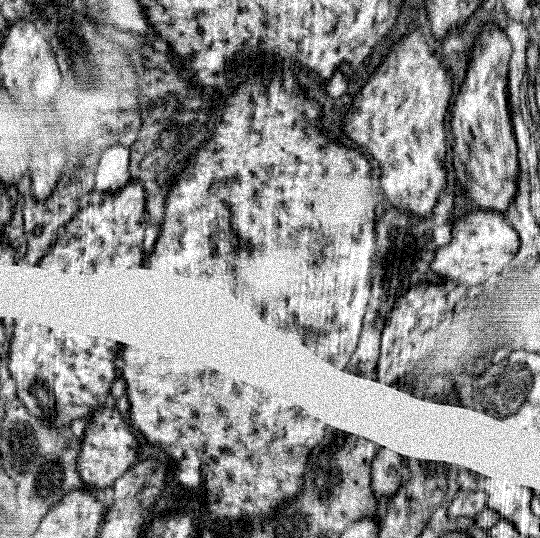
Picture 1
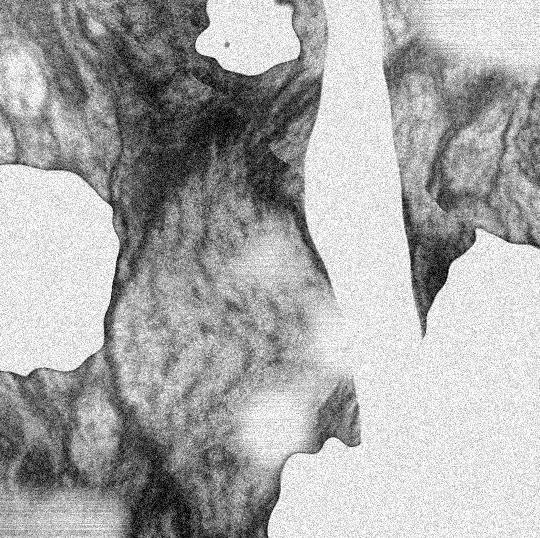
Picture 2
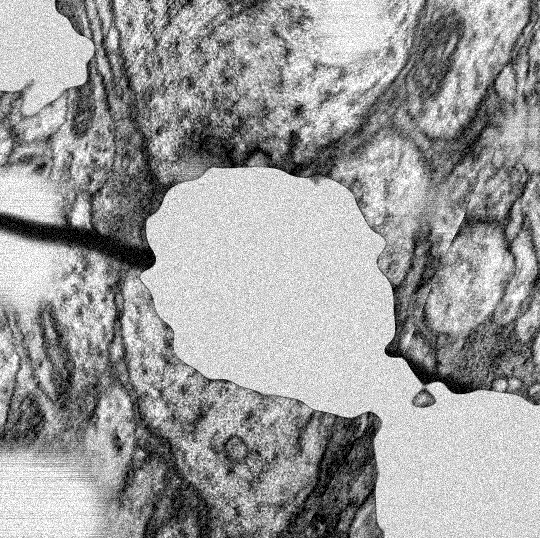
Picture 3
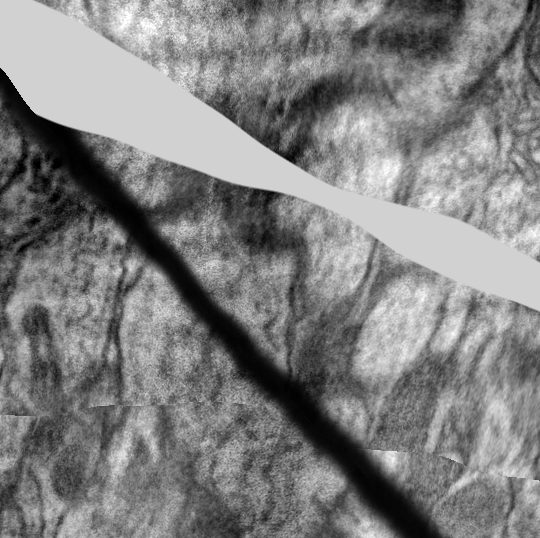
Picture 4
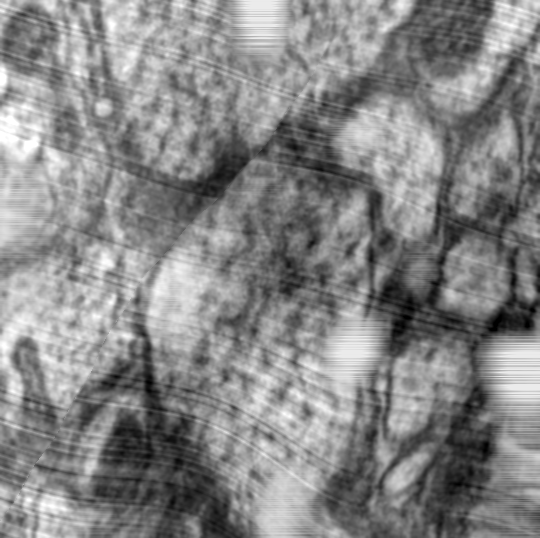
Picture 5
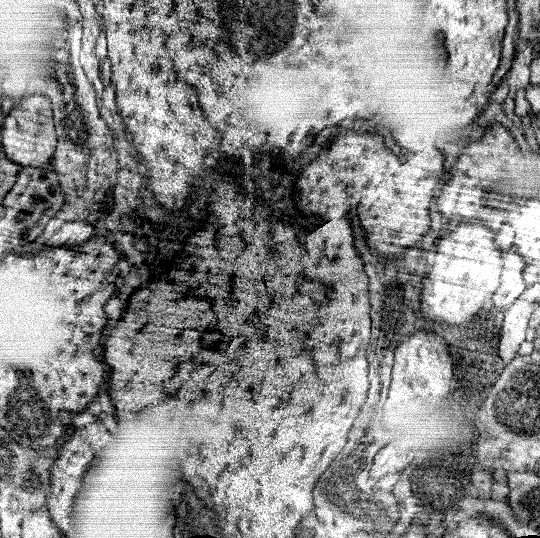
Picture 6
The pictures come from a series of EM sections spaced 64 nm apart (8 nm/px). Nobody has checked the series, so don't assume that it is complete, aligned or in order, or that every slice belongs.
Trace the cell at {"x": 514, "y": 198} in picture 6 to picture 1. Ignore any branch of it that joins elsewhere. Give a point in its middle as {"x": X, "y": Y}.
{"x": 484, "y": 140}

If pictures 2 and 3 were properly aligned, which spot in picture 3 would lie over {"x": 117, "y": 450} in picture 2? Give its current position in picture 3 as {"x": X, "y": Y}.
{"x": 132, "y": 437}

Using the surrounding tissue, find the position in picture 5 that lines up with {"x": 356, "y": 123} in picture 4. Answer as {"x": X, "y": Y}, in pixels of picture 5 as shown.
{"x": 398, "y": 105}

